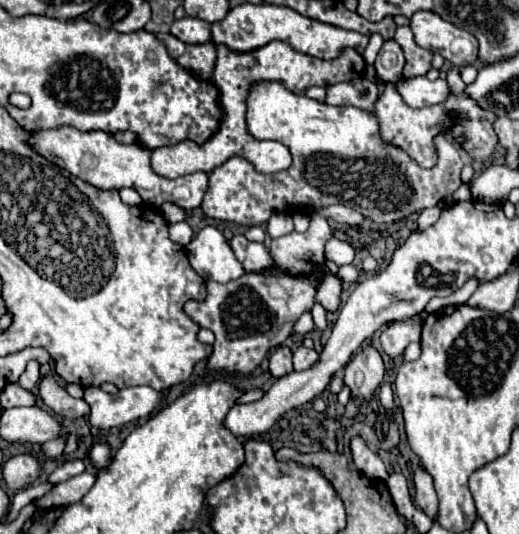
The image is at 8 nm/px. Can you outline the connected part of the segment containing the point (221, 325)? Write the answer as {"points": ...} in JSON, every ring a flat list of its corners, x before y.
{"points":[[244,273,242,277,228,281,228,283,216,283,208,281,208,295,204,301,188,301,184,305,184,311,200,325,210,329,216,335,212,357,208,359,209,371,228,372,230,374,249,375,264,359,264,355,286,341,286,337,292,333,292,327,296,319,306,311,312,309,314,303,314,287,306,277,276,277,276,275,264,275,264,273]]}

